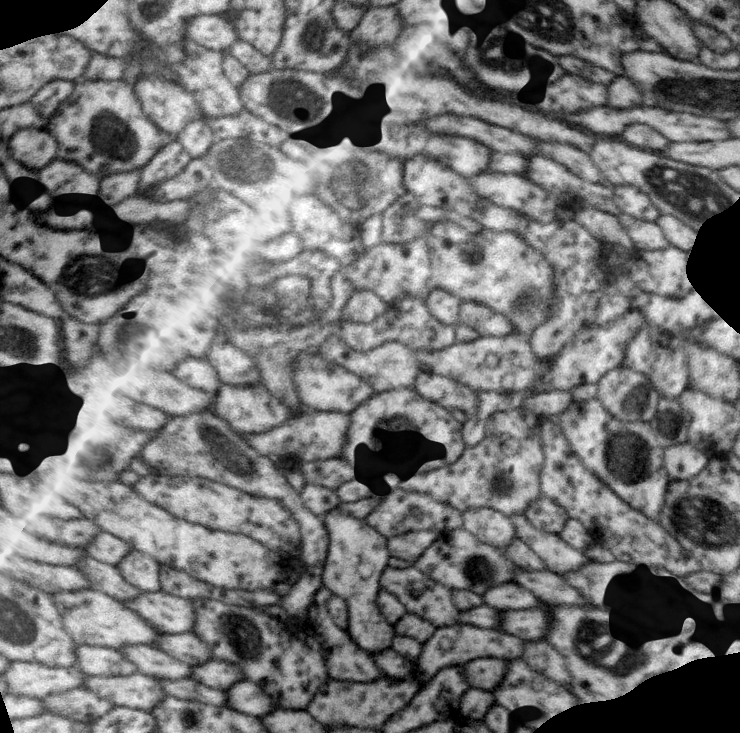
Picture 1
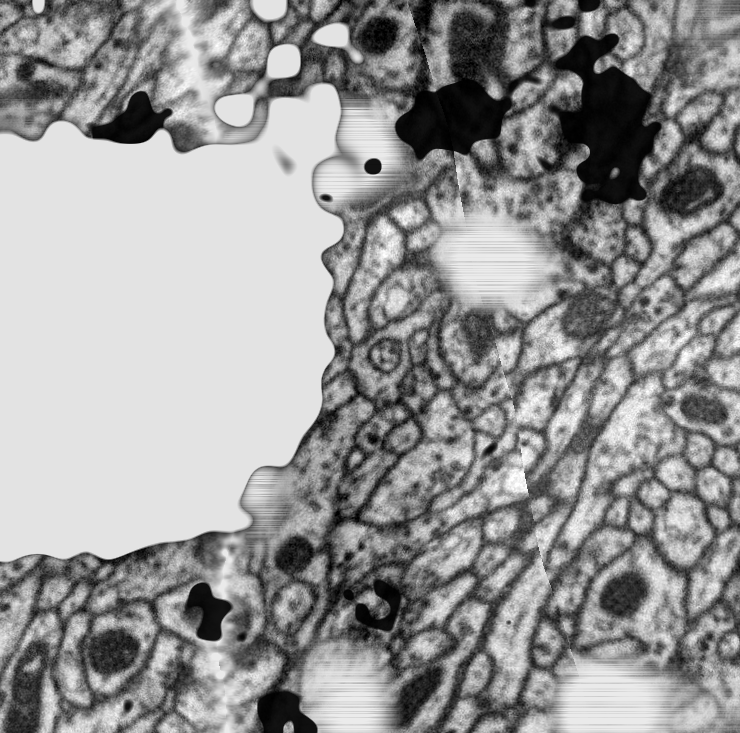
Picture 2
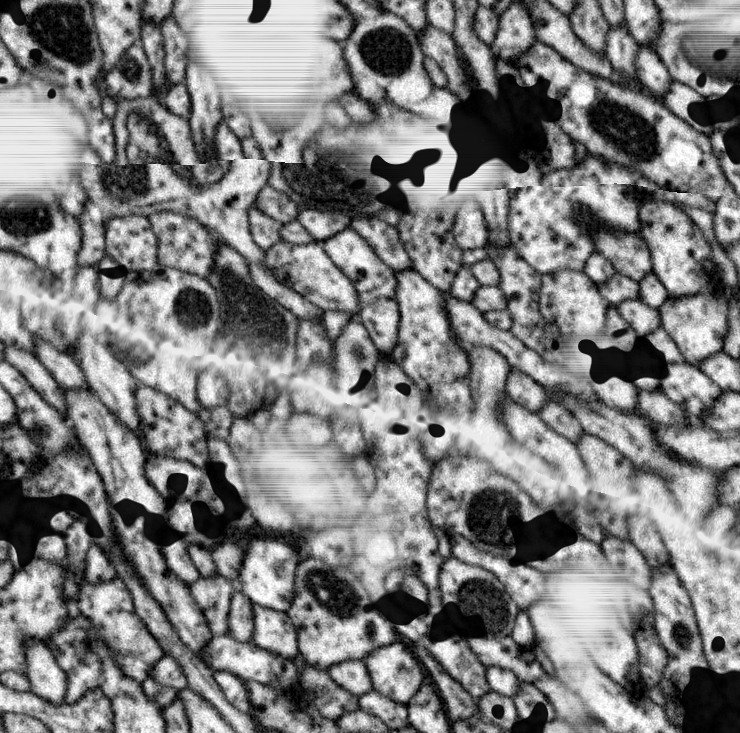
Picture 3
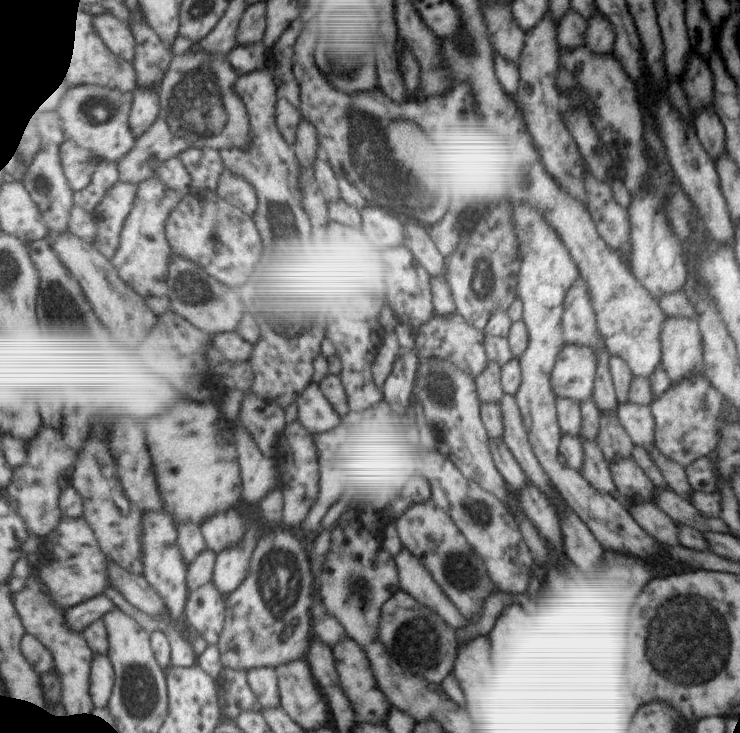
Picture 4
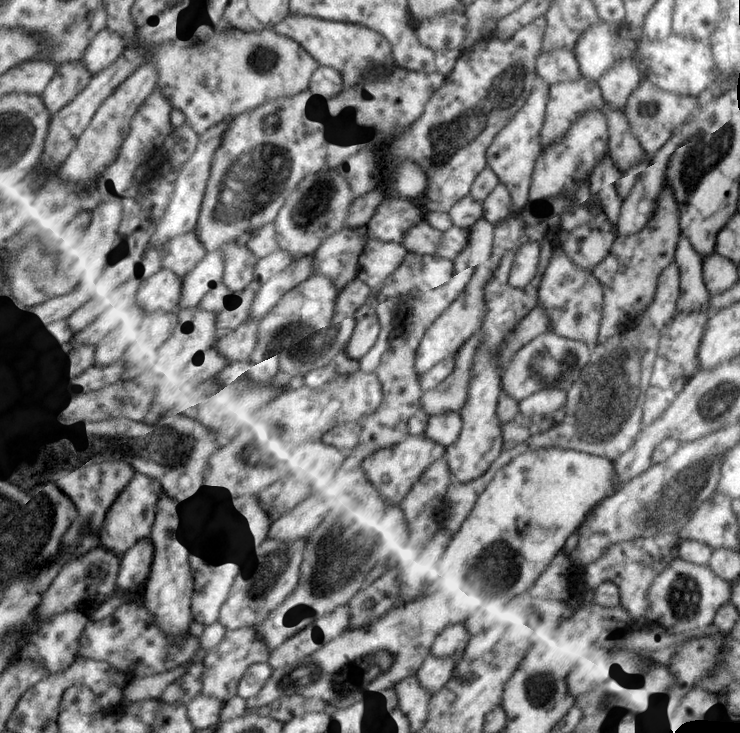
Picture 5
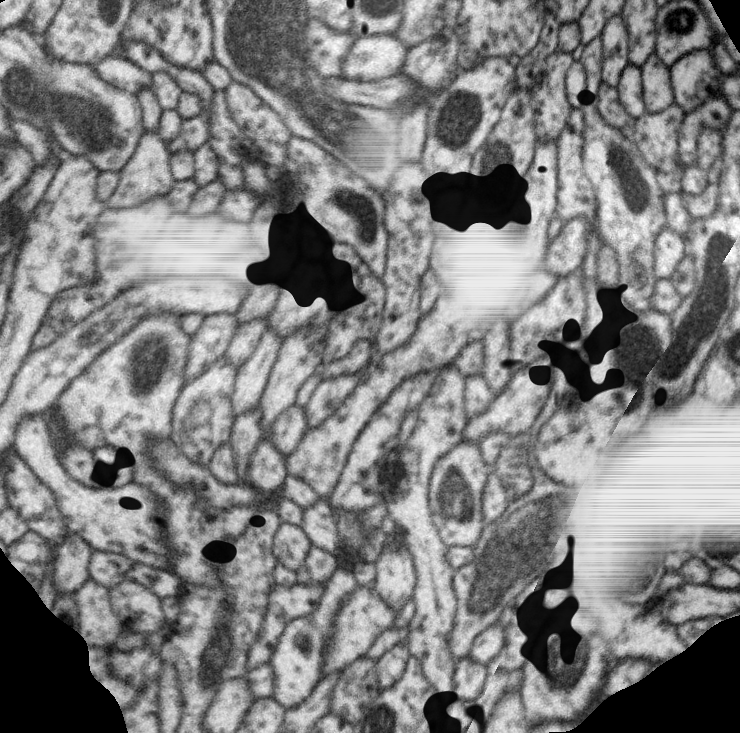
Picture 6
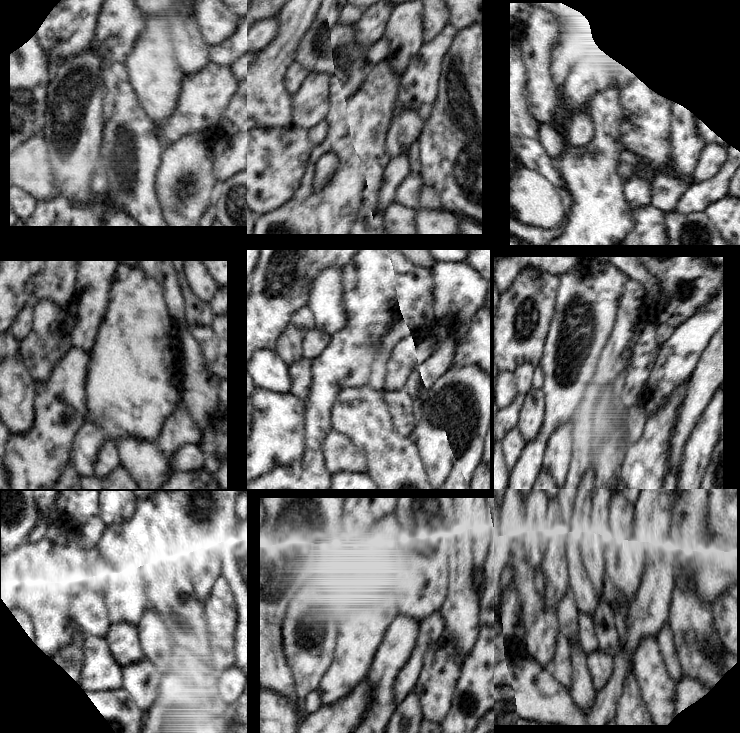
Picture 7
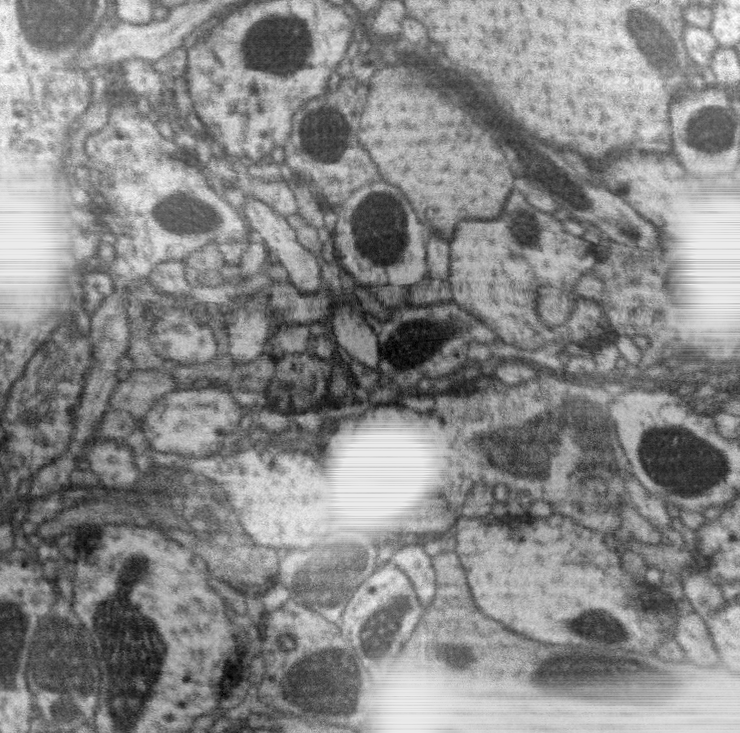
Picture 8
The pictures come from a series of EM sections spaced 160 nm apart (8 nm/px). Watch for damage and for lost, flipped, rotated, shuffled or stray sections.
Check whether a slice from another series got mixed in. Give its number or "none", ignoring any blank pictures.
8

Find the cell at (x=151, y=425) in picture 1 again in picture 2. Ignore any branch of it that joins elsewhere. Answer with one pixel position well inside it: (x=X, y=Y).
(x=388, y=113)

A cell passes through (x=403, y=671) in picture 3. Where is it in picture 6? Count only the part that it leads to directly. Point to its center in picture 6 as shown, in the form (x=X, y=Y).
(x=630, y=91)

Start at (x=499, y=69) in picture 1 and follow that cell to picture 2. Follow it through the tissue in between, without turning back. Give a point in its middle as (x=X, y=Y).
(x=568, y=593)

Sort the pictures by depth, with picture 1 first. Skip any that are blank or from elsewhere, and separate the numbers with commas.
1, 2, 3, 4, 7, 5, 6

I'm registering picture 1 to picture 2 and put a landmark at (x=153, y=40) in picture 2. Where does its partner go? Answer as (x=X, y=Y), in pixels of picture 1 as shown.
(x=126, y=674)

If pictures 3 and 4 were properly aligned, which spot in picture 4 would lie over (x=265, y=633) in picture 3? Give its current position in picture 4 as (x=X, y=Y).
(x=207, y=597)

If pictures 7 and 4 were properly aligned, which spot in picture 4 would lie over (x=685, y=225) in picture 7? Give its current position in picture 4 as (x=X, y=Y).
(x=543, y=80)

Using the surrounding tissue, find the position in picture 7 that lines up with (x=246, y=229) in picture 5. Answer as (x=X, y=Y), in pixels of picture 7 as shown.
(x=545, y=360)

